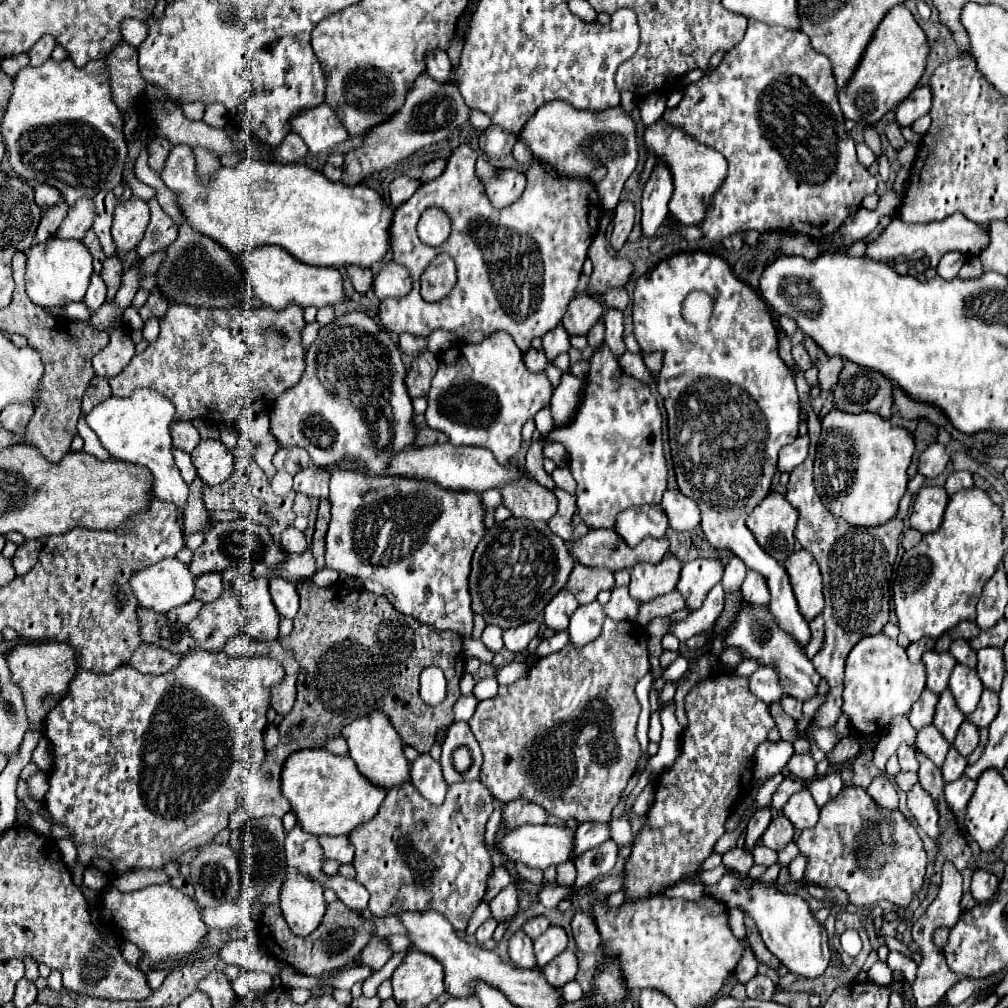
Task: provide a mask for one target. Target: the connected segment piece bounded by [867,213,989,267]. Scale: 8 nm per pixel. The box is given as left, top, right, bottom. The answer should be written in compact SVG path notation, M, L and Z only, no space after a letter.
M961 213L951 215L951 217L937 221L937 223L925 223L925 225L909 225L909 223L893 219L887 225L887 229L881 233L879 239L875 243L867 245L867 257L887 263L887 261L893 261L899 255L911 257L913 253L923 251L923 255L927 255L931 267L937 267L939 259L949 251L957 251L957 253L963 253L963 255L969 257L969 255L975 255L981 249L985 249L987 243L989 243L987 229L983 229L983 225L979 225L979 223L965 219Z

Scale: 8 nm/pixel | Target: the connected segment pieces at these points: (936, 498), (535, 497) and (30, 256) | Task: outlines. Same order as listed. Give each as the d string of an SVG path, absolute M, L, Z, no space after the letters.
M921 487L913 501L911 527L921 533L933 533L941 527L949 503L945 487Z
M521 477L499 489L503 505L515 515L531 521L549 521L557 511L557 497L535 479Z
M47 239L45 243L39 243L29 249L27 253L27 273L25 273L25 283L27 283L27 295L29 299L43 307L65 307L75 301L83 301L89 279L93 275L91 267L91 255L85 249L83 241L73 241L73 239Z

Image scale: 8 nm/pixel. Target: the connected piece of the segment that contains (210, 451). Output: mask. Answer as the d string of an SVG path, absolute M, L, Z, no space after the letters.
M201 441L191 451L191 459L203 485L221 485L233 473L233 455L221 441Z

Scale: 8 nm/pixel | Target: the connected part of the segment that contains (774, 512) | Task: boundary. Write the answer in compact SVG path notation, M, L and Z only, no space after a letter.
M769 493L747 517L747 527L761 549L779 563L793 553L795 523L797 511L779 493Z

